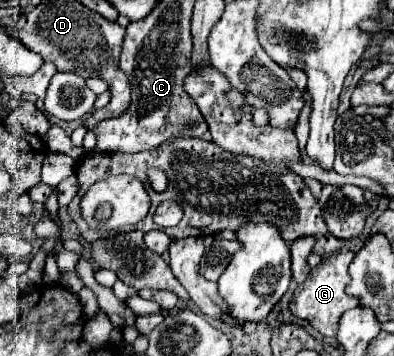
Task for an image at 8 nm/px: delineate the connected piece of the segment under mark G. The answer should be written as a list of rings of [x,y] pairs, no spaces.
[[[340,250],[340,252],[330,254],[326,260],[322,260],[318,266],[314,266],[308,272],[306,280],[298,286],[298,290],[294,292],[294,298],[290,302],[290,312],[296,318],[302,318],[302,320],[312,322],[312,326],[320,334],[324,334],[324,336],[336,336],[340,316],[346,310],[350,310],[350,308],[354,308],[354,306],[360,304],[360,300],[356,296],[346,294],[346,284],[350,284],[348,266],[354,260],[354,256],[356,254],[352,250]]]

